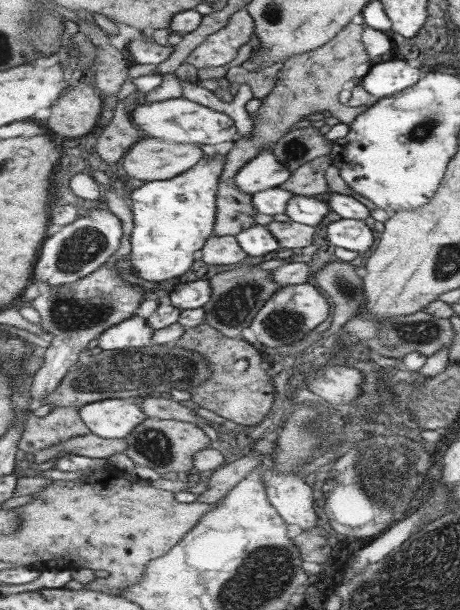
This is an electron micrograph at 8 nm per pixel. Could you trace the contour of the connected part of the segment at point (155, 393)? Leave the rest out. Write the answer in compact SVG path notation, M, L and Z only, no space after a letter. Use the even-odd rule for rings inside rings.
M172 343L122 350L103 350L86 359L82 367L69 371L57 390L47 395L47 403L53 403L55 407L81 408L105 399L141 397L143 398L141 408L145 410L148 418L175 419L209 425L210 422L196 414L195 410L192 411L172 398L166 399L162 395L172 388L189 391L189 387L204 383L210 376L211 367L203 353L185 347L176 347Z

